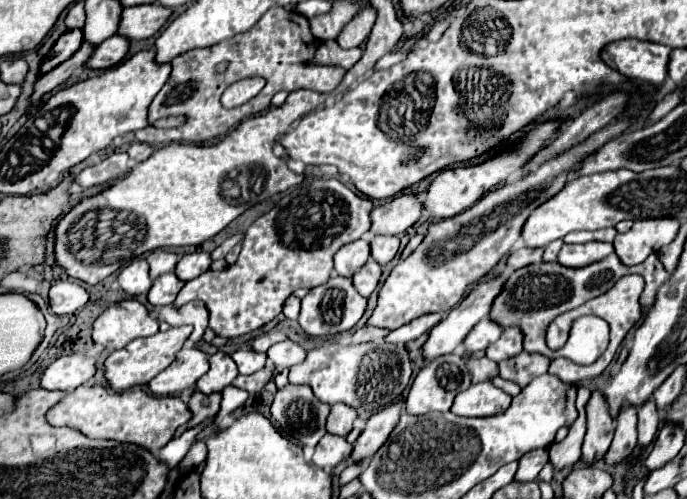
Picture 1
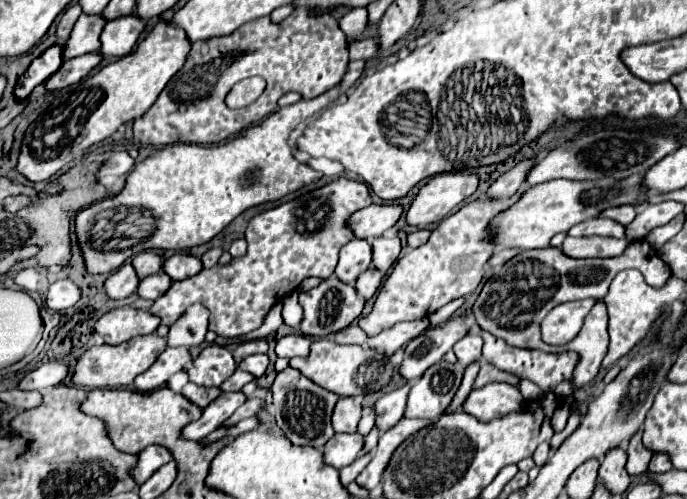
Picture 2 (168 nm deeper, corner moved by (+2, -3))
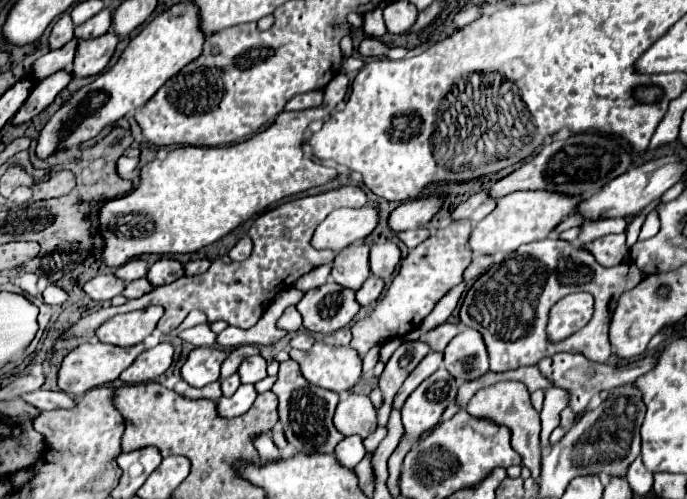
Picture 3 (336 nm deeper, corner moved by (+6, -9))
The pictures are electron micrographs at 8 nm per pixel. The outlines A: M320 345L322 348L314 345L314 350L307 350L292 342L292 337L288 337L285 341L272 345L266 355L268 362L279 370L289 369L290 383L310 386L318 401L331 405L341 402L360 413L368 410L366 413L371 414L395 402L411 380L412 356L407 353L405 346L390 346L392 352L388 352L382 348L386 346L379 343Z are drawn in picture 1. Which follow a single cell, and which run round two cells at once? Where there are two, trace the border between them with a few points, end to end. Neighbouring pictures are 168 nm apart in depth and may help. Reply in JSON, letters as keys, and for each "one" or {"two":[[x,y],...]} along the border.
{"A":{"two":[[307,350],[305,358],[289,369]]}}

